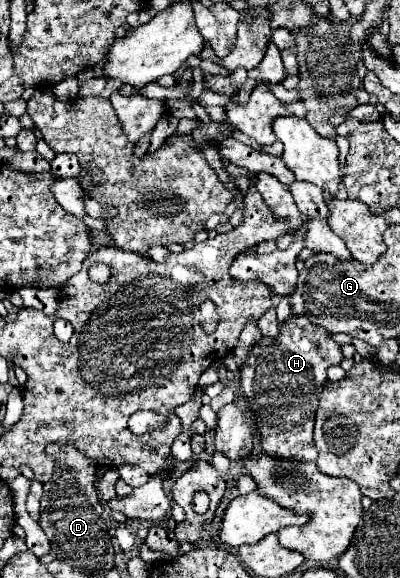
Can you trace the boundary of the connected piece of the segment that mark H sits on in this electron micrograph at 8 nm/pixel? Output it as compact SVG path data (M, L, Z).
M292 316L284 322L276 340L262 338L262 342L254 346L242 366L240 382L256 416L262 450L268 456L284 460L316 460L318 452L312 440L314 414L320 392L328 382L326 368L340 364L340 360L342 352L332 336L302 316Z

